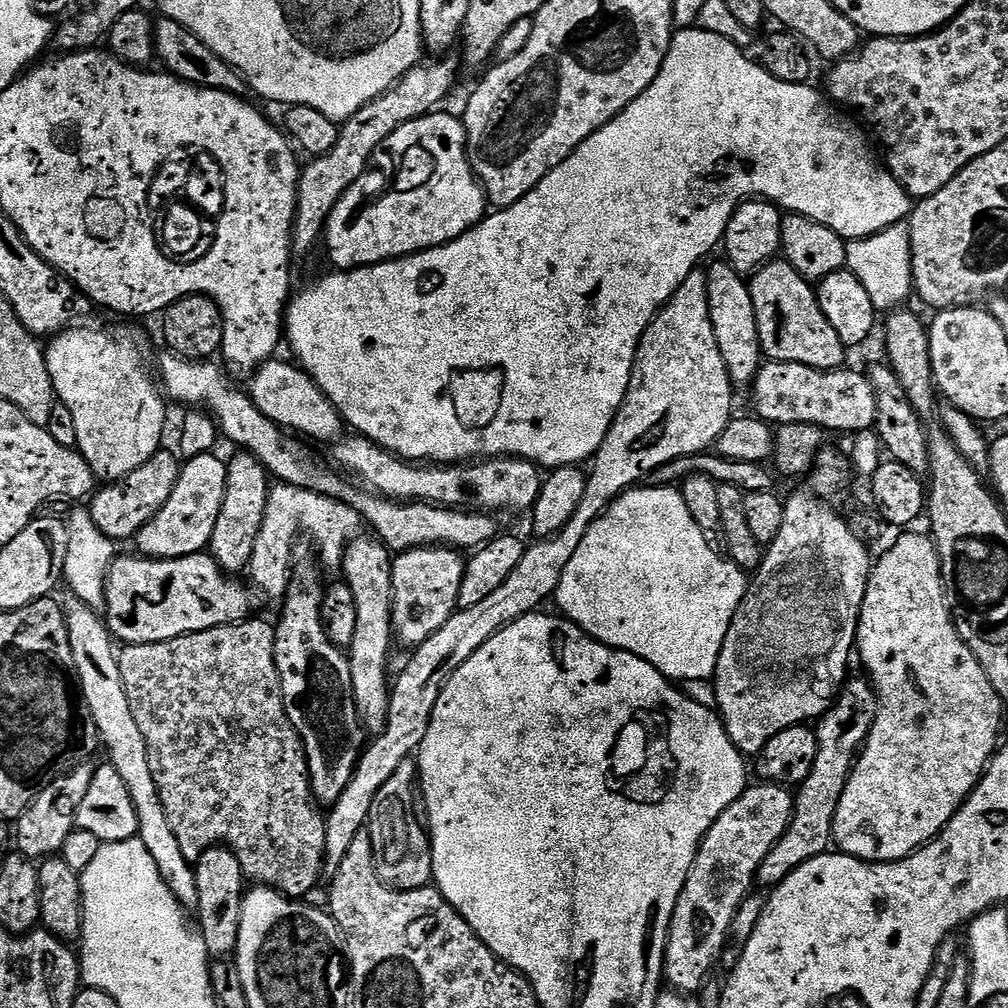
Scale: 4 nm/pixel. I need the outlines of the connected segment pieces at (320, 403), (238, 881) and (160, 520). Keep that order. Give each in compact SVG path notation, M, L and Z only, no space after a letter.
M270 359L251 373L250 395L254 406L258 406L258 410L262 410L266 418L279 424L281 428L291 430L301 437L311 438L313 441L329 440L329 442L341 439L346 425L340 411L333 406L327 394L316 385L316 381L303 368L295 363L287 364L280 359Z
M217 846L207 848L194 864L198 882L200 924L198 931L206 942L209 957L228 958L238 946L240 923L242 922L243 902L246 895L244 868L229 848Z
M205 454L203 456L191 457L181 467L180 477L174 486L174 494L170 494L166 506L158 510L158 514L134 537L135 551L142 556L151 556L153 558L163 558L173 560L179 556L189 556L195 552L203 552L212 543L214 534L214 522L218 522L218 510L222 510L222 498L226 490L226 474L228 469L225 461L219 460L216 454Z

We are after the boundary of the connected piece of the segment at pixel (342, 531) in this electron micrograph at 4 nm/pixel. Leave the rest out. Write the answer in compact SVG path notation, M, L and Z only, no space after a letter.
M277 483L268 493L262 530L258 530L258 542L254 542L254 554L246 569L247 575L252 575L251 583L257 589L260 587L276 602L283 601L288 595L288 581L292 579L294 567L292 547L296 544L296 535L299 532L312 536L313 542L316 543L315 551L318 553L319 563L325 569L339 569L343 565L348 543L361 535L362 521L353 508L340 500L331 500L328 496L305 488L296 488L292 484Z

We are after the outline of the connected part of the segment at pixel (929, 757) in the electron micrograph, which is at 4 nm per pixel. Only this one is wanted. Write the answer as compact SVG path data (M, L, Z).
M908 530L900 536L872 565L872 572L868 575L866 586L866 598L862 602L860 611L860 625L856 631L855 651L858 660L864 663L867 679L876 690L876 723L872 725L868 739L857 755L856 762L852 766L852 777L846 782L846 790L838 802L838 814L834 822L834 844L843 855L853 856L859 860L869 860L872 864L889 864L895 860L906 858L911 852L923 848L928 841L939 836L940 831L945 828L954 818L954 814L964 805L968 795L975 790L985 772L988 771L992 757L998 751L1001 743L1000 727L1004 724L1004 712L1006 706L1000 701L1000 695L994 690L990 678L986 678L986 670L974 658L970 646L958 634L956 621L954 619L954 608L950 603L948 589L944 586L944 575L940 569L940 555L936 549L936 541L931 535Z

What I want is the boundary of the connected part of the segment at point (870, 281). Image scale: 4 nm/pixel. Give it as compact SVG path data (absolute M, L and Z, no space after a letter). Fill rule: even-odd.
M907 223L894 224L872 236L863 236L857 240L847 241L846 268L847 271L854 274L854 278L858 278L858 282L862 282L862 286L866 286L866 294L870 294L870 300L874 303L878 312L886 314L905 305L902 303L907 300L908 296L911 297L914 290L912 283L912 247L909 242Z

